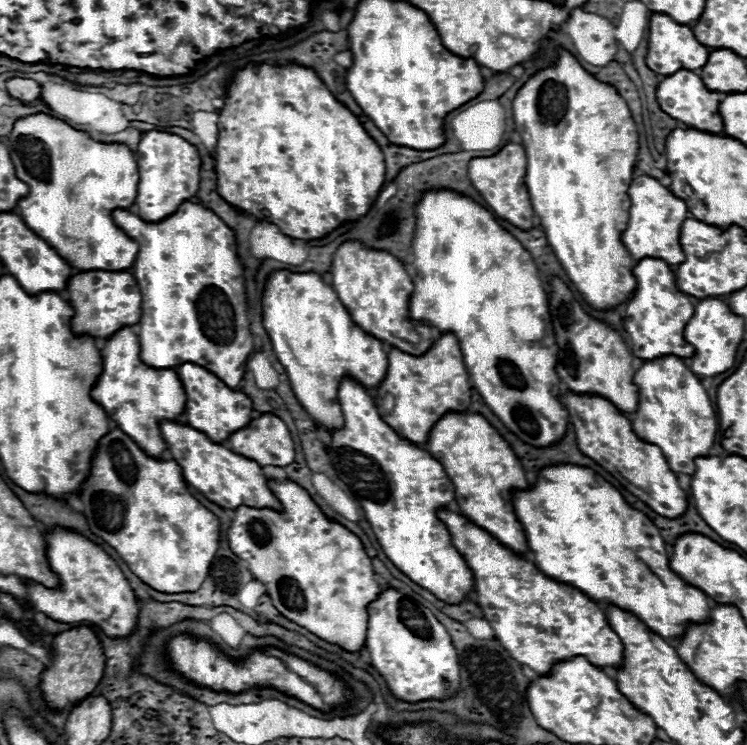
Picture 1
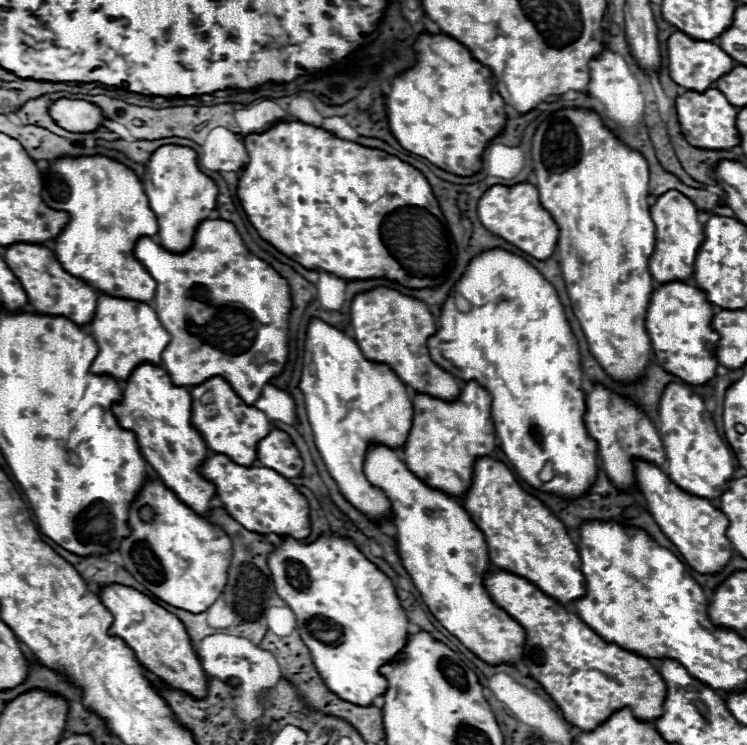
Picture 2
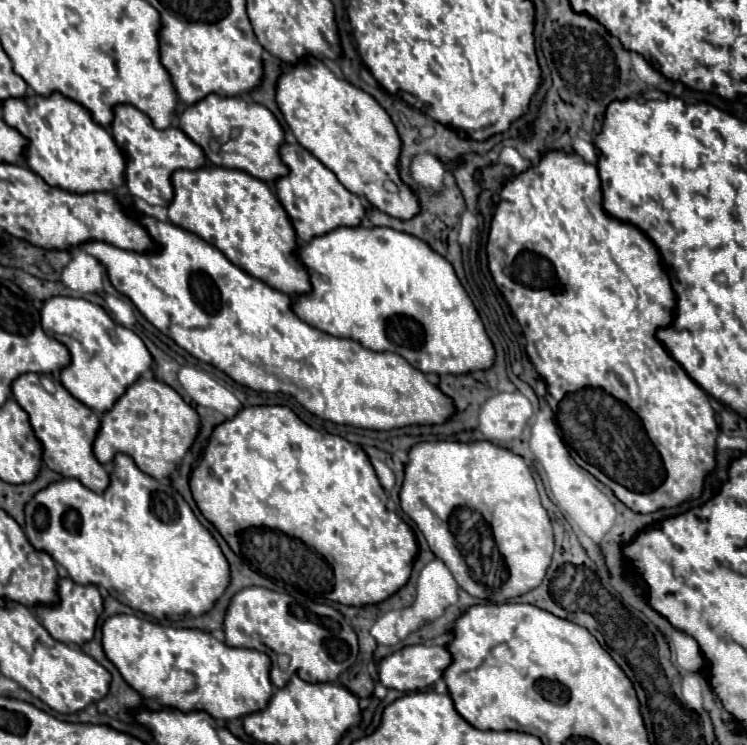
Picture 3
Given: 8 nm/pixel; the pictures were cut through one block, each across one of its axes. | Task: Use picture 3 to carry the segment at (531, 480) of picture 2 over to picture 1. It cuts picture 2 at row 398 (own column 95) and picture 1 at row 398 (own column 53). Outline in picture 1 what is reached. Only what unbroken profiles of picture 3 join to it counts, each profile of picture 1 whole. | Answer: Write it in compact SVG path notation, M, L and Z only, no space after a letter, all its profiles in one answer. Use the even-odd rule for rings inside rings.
M424 190L414 208L416 232L412 238L414 254L414 290L408 300L410 316L434 324L440 332L452 332L462 348L462 358L470 374L472 386L490 406L490 410L524 442L534 446L550 446L558 442L568 424L568 412L560 404L560 380L556 376L556 340L552 336L552 320L548 298L538 278L538 268L530 252L504 230L494 216L454 190Z

